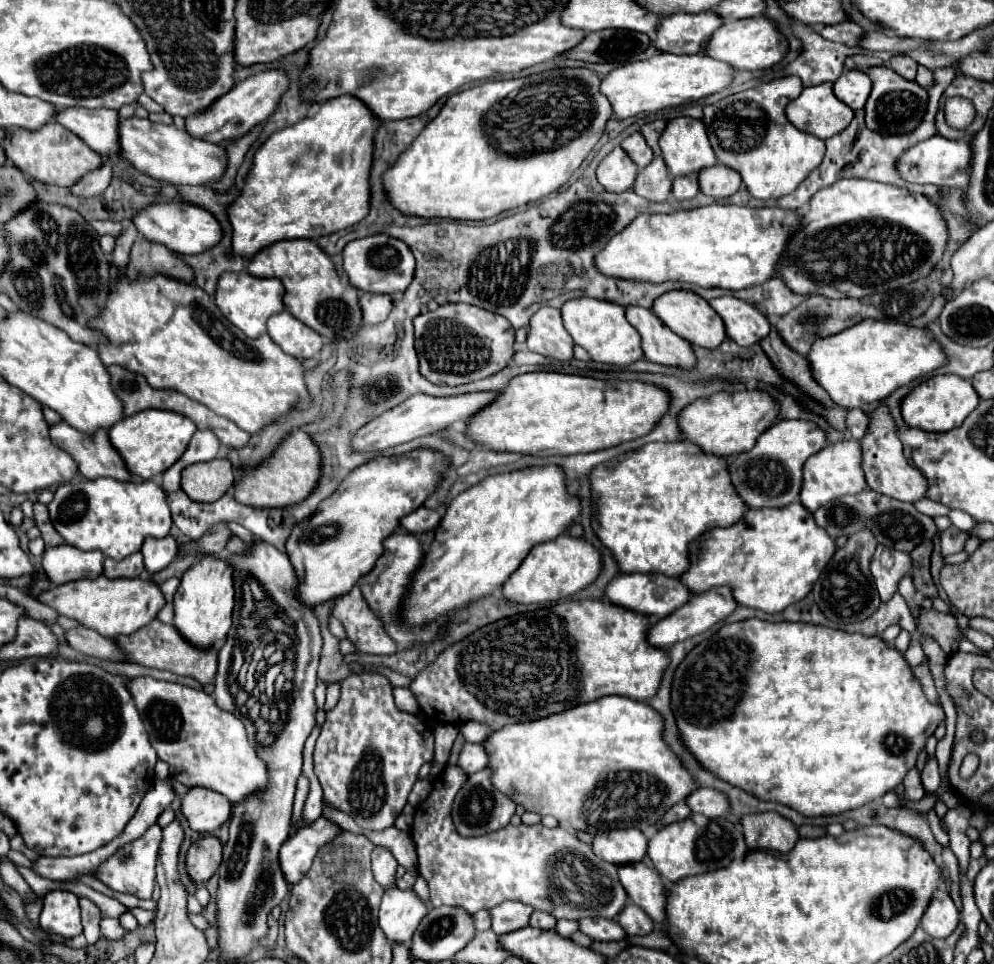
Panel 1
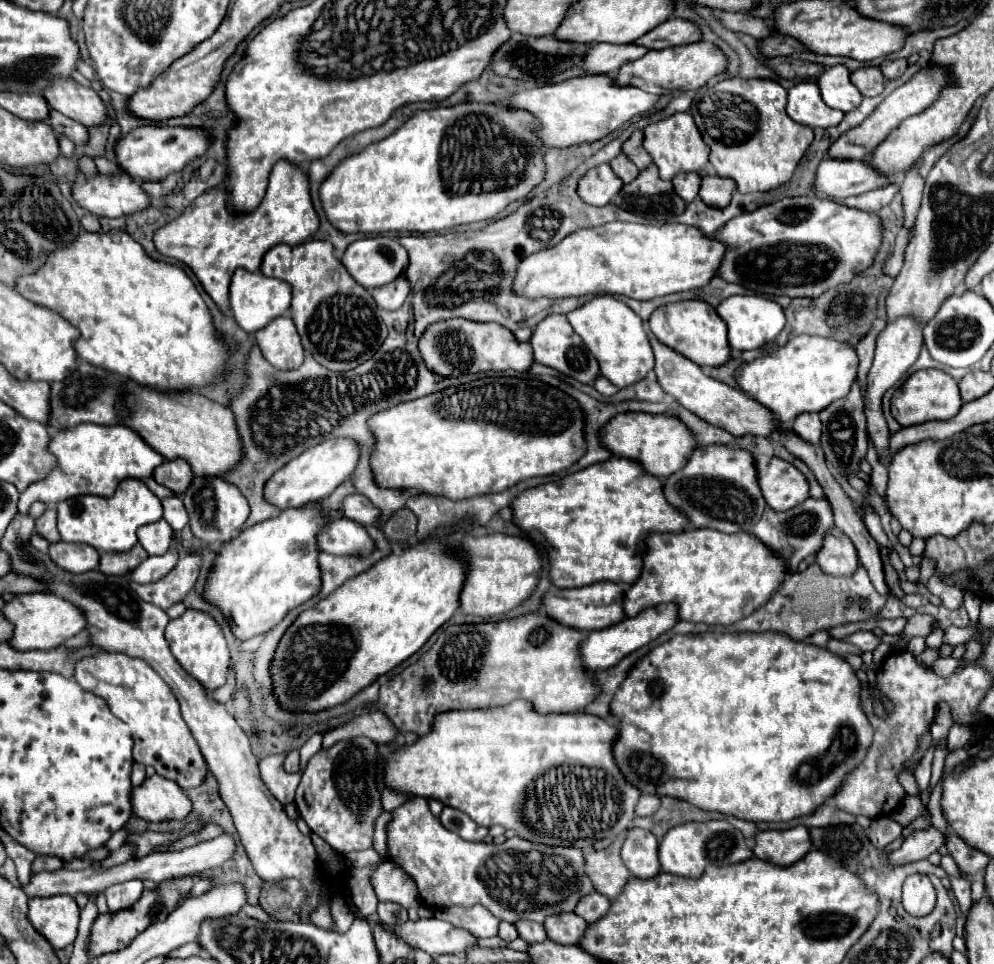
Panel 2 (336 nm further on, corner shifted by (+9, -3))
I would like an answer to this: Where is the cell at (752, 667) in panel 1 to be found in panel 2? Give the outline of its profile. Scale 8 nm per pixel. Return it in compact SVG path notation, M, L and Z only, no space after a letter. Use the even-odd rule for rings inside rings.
M704 632L672 636L668 642L644 654L628 670L624 682L610 702L610 714L618 718L618 738L612 746L616 766L620 768L624 780L640 790L640 794L676 796L678 800L696 804L700 810L720 812L750 822L788 822L792 818L812 814L842 786L844 776L862 764L874 732L868 718L860 710L860 680L856 678L852 666L842 656L832 654L826 648L796 642L778 632Z

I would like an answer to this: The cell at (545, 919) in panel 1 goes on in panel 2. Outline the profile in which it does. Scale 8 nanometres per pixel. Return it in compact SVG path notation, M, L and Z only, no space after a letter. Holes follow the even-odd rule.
M500 922L500 926L498 926L498 936L500 936L502 940L506 940L506 942L512 942L512 940L518 938L518 932L516 932L516 928L514 928L510 922Z

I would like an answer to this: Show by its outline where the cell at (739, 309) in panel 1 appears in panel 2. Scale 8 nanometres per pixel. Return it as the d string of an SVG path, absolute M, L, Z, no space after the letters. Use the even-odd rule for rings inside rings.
M761 294L730 296L722 304L718 304L716 312L728 324L728 342L734 350L756 350L766 342L774 340L786 324L782 306Z

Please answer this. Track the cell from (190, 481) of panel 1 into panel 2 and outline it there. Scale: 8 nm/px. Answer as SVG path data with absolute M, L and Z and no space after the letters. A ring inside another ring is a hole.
M164 460L154 472L154 480L174 494L184 494L192 482L192 470L184 460Z

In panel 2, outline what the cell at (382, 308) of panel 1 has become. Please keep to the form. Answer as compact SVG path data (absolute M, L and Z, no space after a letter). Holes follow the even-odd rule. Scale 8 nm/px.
M400 274L394 282L386 284L386 286L380 286L380 288L374 288L372 290L372 296L376 300L376 304L384 310L398 310L406 296L408 296L410 288L408 288L408 278L404 274Z

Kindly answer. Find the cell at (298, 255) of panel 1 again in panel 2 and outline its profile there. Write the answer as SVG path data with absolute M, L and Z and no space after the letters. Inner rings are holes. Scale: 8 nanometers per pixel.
M308 240L300 246L274 246L266 252L262 260L260 272L264 276L272 276L278 280L284 280L292 284L292 306L290 306L290 316L300 332L302 346L304 350L324 368L330 370L350 370L360 366L364 360L372 358L374 352L382 346L382 342L388 336L388 328L384 320L380 318L380 312L376 310L376 302L372 300L370 290L360 286L342 266L342 262L334 256L334 246L326 240Z

